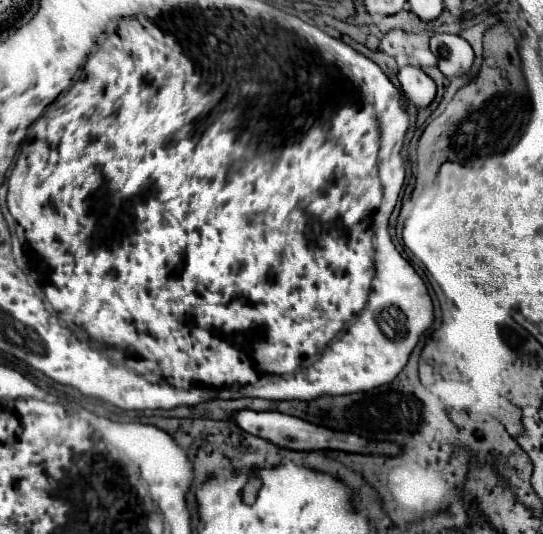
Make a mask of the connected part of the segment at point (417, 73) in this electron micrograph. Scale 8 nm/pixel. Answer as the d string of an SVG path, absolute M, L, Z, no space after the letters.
M403 66L399 70L399 82L407 104L413 104L417 108L427 108L435 98L435 82L421 68Z

